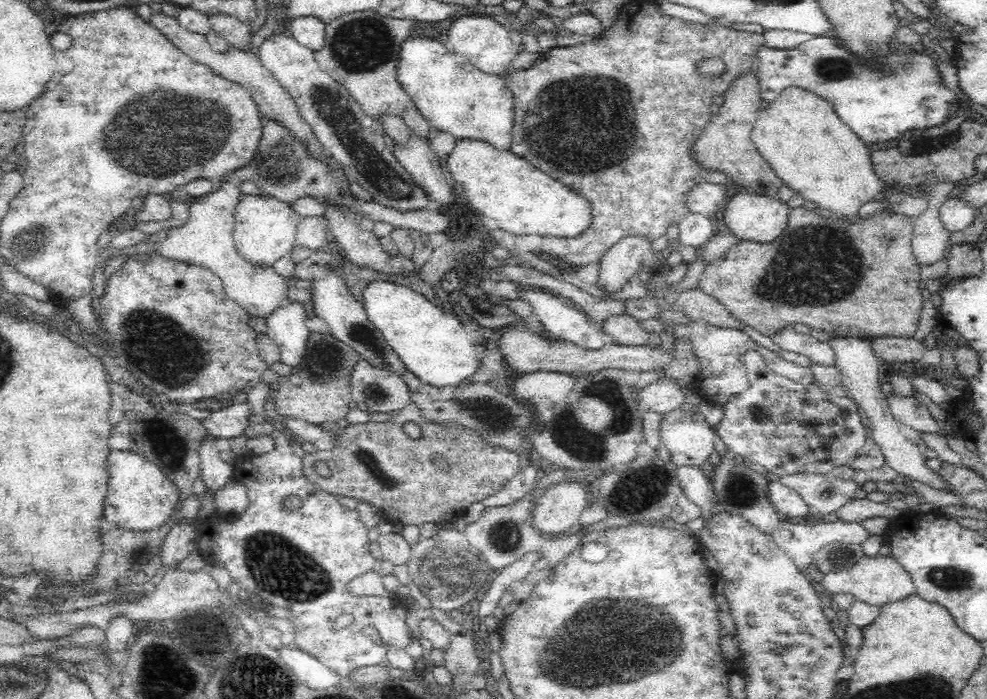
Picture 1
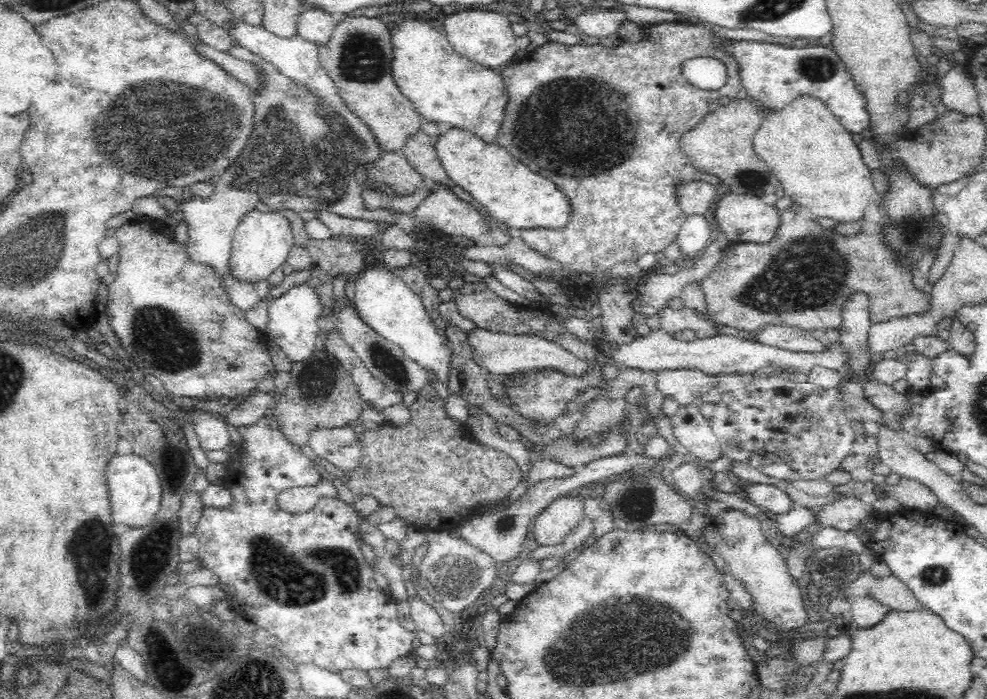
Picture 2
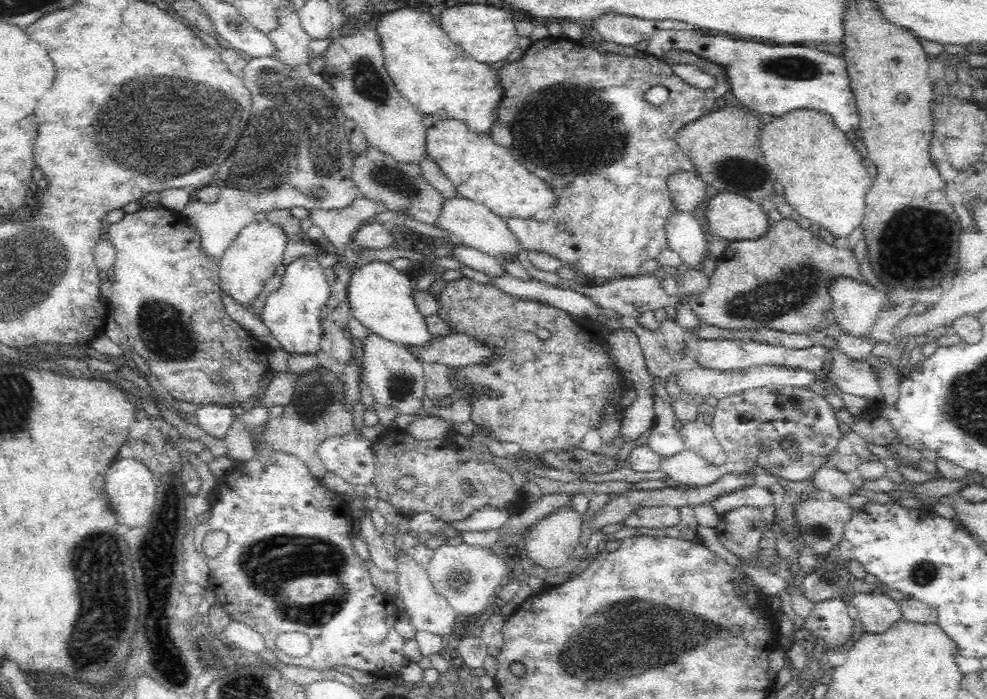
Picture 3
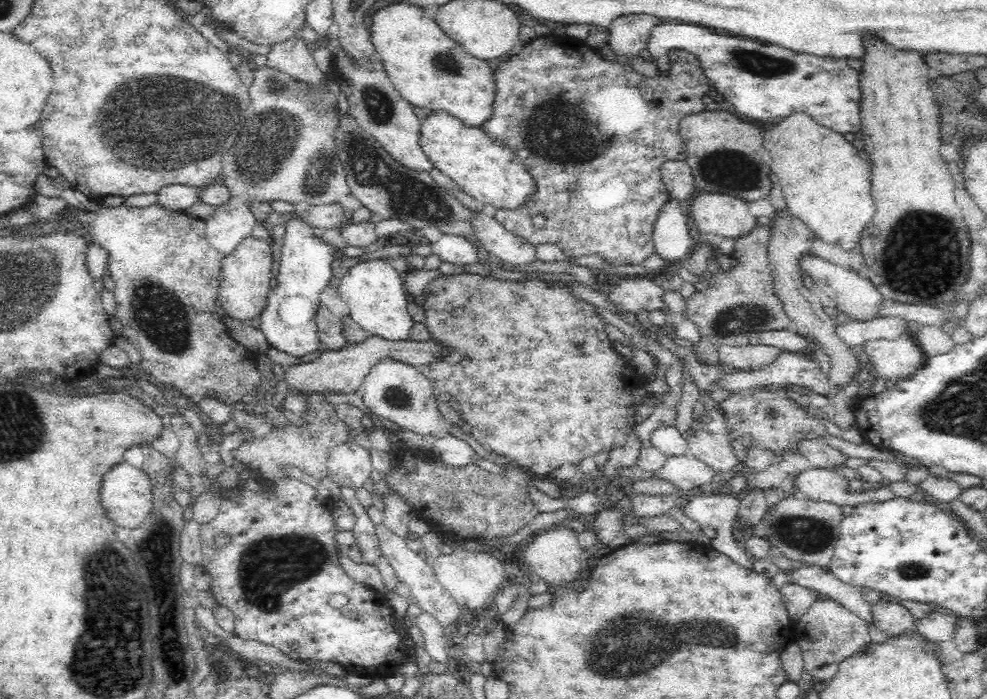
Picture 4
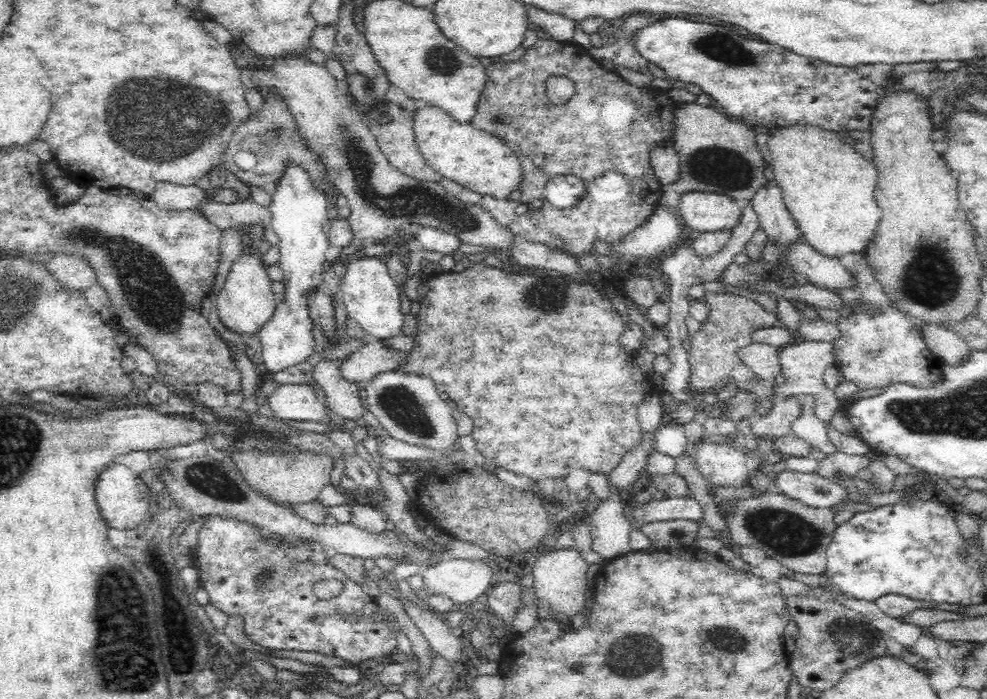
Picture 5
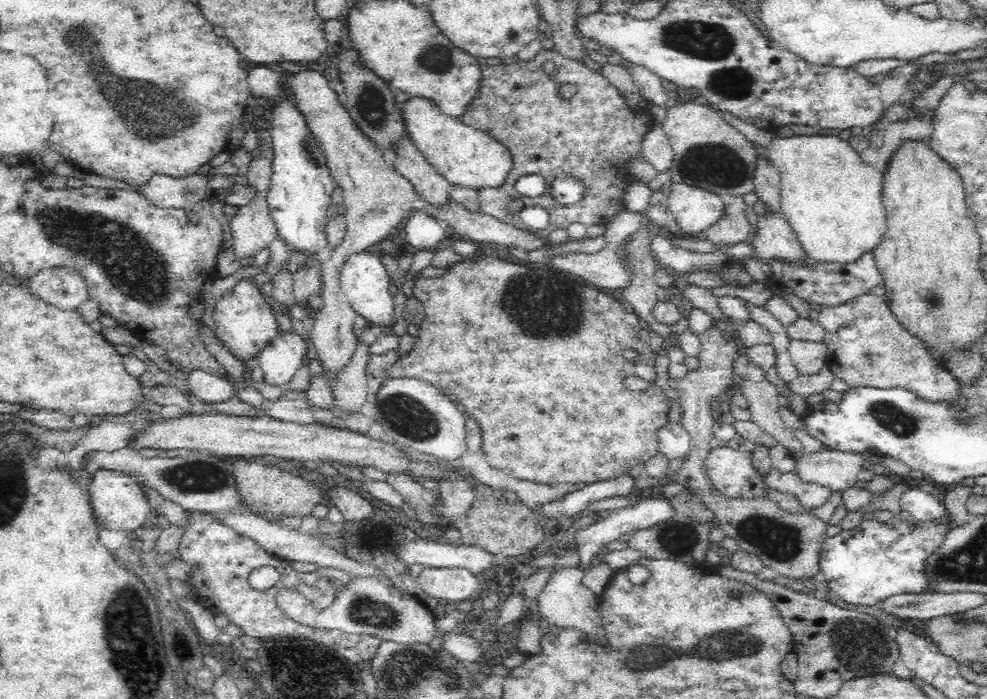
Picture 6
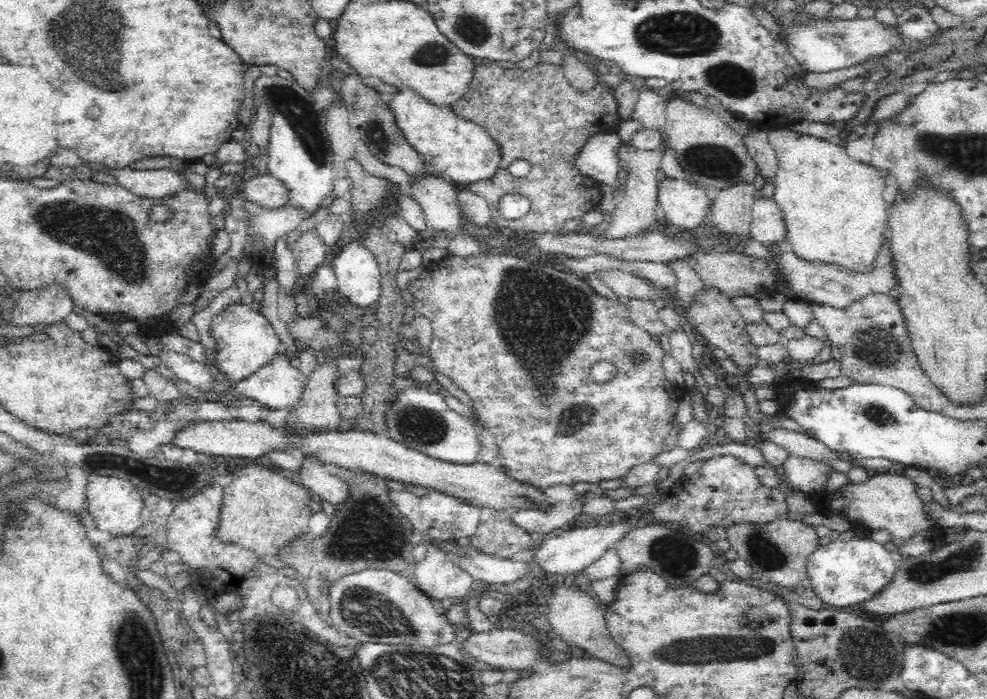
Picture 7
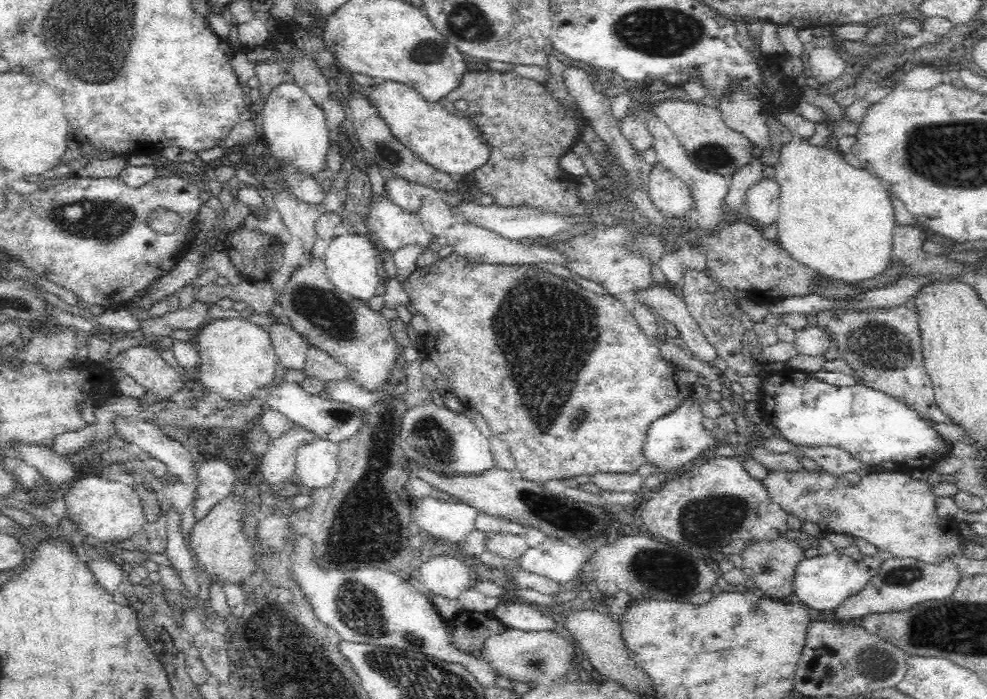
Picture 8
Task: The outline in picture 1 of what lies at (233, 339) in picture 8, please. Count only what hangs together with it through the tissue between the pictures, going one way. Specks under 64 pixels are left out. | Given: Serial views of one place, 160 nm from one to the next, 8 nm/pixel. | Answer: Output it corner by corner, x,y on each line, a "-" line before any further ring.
268,193
245,194
237,198
234,212
234,239
237,251
254,265
273,266
278,258
291,252
295,246
297,227
302,220
291,203
282,201

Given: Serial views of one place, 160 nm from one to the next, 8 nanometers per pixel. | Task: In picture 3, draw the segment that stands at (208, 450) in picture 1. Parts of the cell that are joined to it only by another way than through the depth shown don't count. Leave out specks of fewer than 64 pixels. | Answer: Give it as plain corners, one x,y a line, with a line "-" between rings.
216,404
202,405
196,409
191,419
212,438
223,438
232,426
234,415
232,406

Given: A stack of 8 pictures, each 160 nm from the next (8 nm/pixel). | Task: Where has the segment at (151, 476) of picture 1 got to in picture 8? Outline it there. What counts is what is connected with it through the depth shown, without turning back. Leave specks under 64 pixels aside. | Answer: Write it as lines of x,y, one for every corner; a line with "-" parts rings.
89,474
75,480
65,492
68,518
86,527
92,541
119,543
132,538
145,523
142,501
135,488

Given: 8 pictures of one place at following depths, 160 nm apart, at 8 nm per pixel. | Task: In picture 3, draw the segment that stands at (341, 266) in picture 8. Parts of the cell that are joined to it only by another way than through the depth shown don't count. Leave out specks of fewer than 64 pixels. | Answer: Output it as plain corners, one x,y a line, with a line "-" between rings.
379,261
367,263
354,270
347,286
351,313
368,331
389,342
403,345
410,351
426,349
431,346
434,336
428,332
425,316
418,311
413,298
414,286
415,282
410,276
396,270
391,264

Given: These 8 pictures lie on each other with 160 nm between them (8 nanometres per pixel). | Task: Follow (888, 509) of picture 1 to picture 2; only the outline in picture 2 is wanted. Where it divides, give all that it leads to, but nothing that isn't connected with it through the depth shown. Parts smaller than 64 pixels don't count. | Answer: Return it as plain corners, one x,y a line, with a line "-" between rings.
841,498
824,505
818,512
821,526
833,526
843,531
852,531
852,527
864,518
874,514
871,504
856,498

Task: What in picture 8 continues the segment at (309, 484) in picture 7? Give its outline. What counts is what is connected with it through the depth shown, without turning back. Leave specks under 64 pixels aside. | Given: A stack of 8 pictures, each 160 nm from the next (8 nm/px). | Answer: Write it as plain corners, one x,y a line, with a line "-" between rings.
316,439
301,446
295,462
296,489
318,489
332,486
339,473
337,444
328,439

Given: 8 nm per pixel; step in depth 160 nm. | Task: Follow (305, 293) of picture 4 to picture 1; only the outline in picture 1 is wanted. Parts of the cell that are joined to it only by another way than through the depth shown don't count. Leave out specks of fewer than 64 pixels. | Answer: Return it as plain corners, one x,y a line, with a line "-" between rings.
288,301
264,318
267,335
280,349
280,361
288,367
298,367
306,352
310,330
305,325
306,309
298,302

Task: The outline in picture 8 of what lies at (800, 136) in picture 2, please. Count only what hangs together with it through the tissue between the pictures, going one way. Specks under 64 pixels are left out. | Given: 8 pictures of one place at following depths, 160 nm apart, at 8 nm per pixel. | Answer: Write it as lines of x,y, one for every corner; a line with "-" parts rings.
794,137
780,148
779,161
771,168
779,186
778,242
799,264
812,271
853,284
872,280
890,266
896,202
880,177
852,166
830,146
816,146
808,139

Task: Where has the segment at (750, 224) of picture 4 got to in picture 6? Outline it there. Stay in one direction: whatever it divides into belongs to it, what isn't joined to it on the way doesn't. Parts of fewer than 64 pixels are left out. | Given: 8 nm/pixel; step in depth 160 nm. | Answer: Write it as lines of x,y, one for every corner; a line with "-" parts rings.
672,184
666,190
668,211
676,217
679,234
701,235
727,212
720,195
687,184

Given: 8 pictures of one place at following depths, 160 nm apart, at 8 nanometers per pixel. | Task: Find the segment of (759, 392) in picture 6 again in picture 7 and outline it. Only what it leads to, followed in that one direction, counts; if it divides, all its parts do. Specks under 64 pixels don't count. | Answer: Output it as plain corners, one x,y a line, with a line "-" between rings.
772,428
767,434
767,440
775,442
790,455
814,460
824,459
824,461
832,463
837,472
846,474
856,466
854,462
840,458
825,444
804,433
796,433
789,429

